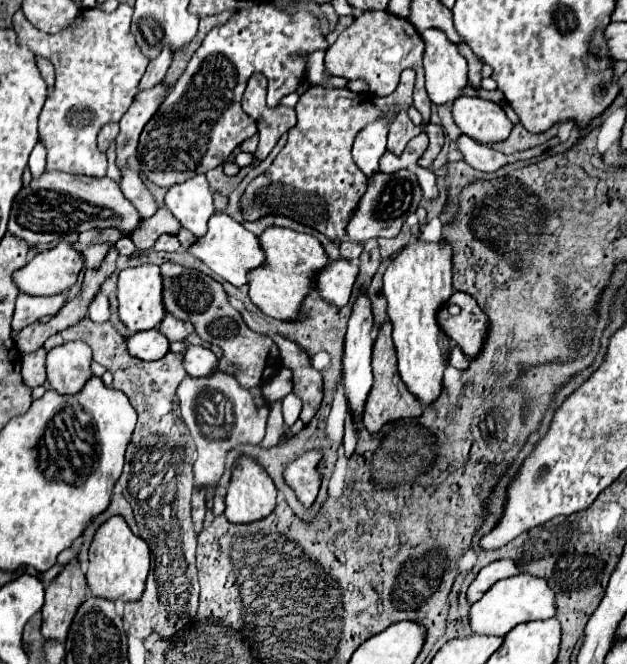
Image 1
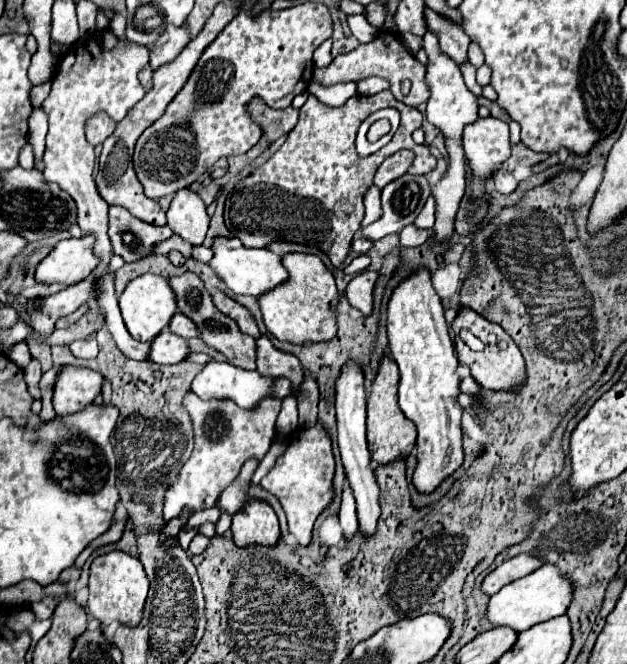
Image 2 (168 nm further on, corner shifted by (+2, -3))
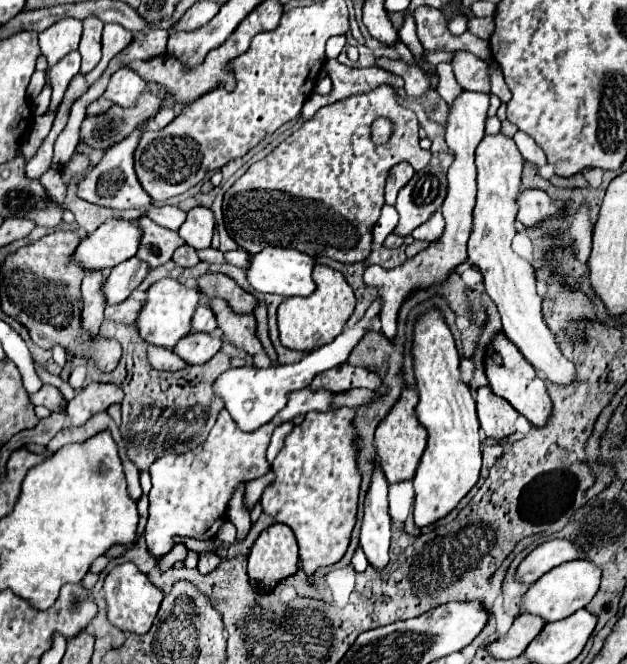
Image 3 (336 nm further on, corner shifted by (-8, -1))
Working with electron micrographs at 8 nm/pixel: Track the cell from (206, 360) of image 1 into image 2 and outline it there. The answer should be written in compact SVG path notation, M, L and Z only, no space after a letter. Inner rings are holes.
M210 360L194 378L192 392L202 400L230 398L240 408L252 410L272 392L272 378L262 378L256 370L240 370L228 362Z

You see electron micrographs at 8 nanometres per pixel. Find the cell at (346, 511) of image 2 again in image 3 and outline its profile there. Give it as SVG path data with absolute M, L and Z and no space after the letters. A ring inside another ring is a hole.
M360 545L352 557L351 565L357 572L364 572L369 565L362 548L360 548Z

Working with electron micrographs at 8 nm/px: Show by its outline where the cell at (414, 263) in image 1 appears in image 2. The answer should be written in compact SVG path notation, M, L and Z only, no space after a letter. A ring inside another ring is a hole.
M426 266L414 270L394 288L388 302L386 332L390 356L400 368L400 408L418 428L418 466L412 482L420 492L432 492L462 464L462 408L454 402L460 392L454 342L448 332L442 300L432 286L432 274Z

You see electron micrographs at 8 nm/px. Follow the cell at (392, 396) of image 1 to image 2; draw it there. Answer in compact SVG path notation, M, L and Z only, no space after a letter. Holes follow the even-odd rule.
M384 354L380 358L378 374L370 386L368 398L368 448L378 464L388 464L394 458L408 456L416 444L416 424L412 424L412 420L408 420L400 410L396 390L398 390L398 368L396 362Z

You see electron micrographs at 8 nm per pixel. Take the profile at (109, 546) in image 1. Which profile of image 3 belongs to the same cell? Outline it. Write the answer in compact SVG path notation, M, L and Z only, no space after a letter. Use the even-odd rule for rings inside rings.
M132 562L116 566L104 580L104 598L108 602L108 620L122 632L146 634L158 614L164 594Z

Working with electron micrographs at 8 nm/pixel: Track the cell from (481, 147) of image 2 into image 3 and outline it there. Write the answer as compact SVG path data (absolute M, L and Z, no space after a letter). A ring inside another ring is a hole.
M496 134L496 136L484 136L482 142L478 144L476 150L476 186L478 186L478 194L476 194L476 206L474 206L474 228L468 240L468 262L472 266L478 266L478 270L484 274L484 286L486 286L486 294L494 300L494 304L498 306L498 312L502 316L502 326L504 326L504 334L506 338L522 352L522 356L534 366L534 370L538 370L546 382L552 382L556 386L570 386L570 382L576 380L576 368L574 362L570 362L556 338L554 332L546 326L544 316L542 316L542 298L536 292L536 276L534 276L534 268L528 260L520 258L514 250L512 250L512 238L516 236L516 214L518 214L518 194L520 194L520 174L522 174L522 156L514 144L512 138L506 138L504 134Z

